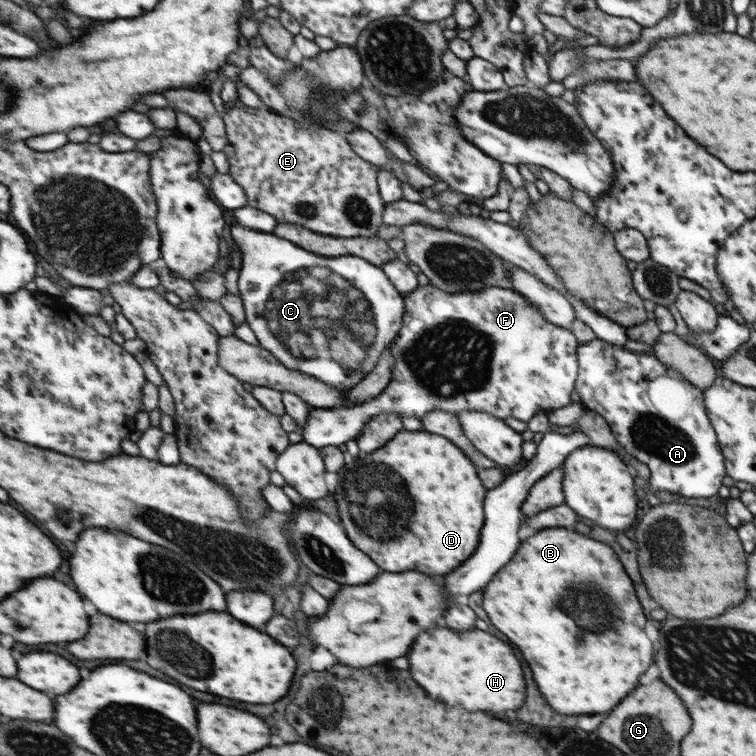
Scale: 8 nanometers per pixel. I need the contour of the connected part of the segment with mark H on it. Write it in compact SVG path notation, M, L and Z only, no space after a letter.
M441 626L429 628L427 632L419 634L419 640L415 640L415 648L407 652L407 662L409 662L411 676L415 676L415 680L419 680L419 684L423 684L423 688L427 688L427 692L431 692L435 700L443 700L443 704L463 706L471 712L475 710L515 710L523 704L523 698L525 698L523 676L521 676L519 662L511 654L511 648L505 642L477 628L465 630L465 632L455 632L455 630L441 628Z

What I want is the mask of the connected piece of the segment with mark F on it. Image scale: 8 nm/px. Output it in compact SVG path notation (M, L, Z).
M434 285L417 286L415 290L411 290L409 294L403 296L405 301L405 314L402 316L401 330L398 332L397 338L389 344L385 350L391 353L393 357L393 366L391 366L391 379L386 384L385 388L379 395L375 396L370 402L363 402L357 406L349 406L345 408L310 408L309 415L305 422L301 424L299 433L302 436L302 441L307 444L314 445L315 448L320 449L327 445L335 445L336 447L343 447L347 440L355 440L362 434L361 428L366 428L367 422L370 422L371 416L379 414L379 412L401 412L401 416L415 416L421 418L425 412L433 411L447 411L451 414L456 414L457 411L473 410L491 413L491 415L499 417L499 419L517 418L527 422L529 419L538 415L539 412L543 413L546 410L555 410L555 408L563 408L569 403L572 403L574 396L575 372L578 372L577 363L575 362L575 348L578 348L577 341L573 333L569 329L559 327L559 325L551 323L547 319L541 317L539 309L529 303L529 299L518 293L513 288L497 288L487 287L482 291L477 292L443 292L442 289L435 288Z

